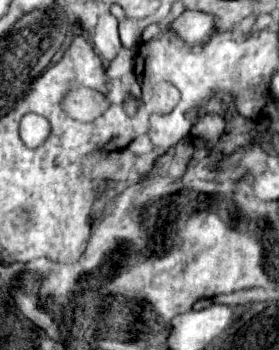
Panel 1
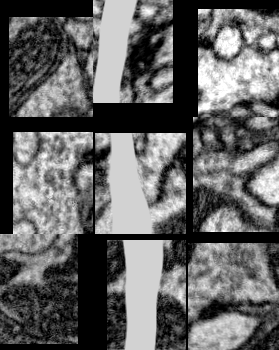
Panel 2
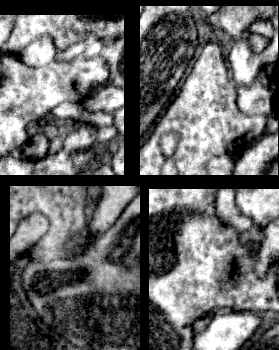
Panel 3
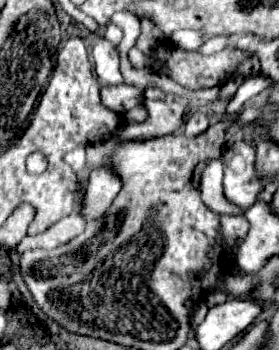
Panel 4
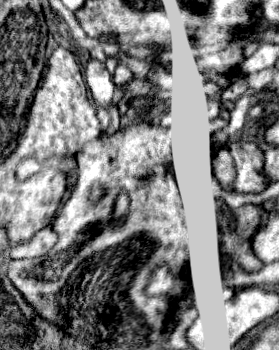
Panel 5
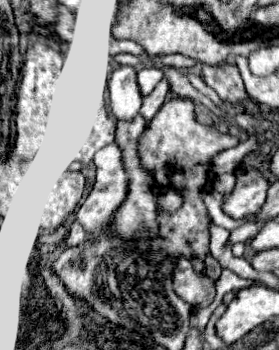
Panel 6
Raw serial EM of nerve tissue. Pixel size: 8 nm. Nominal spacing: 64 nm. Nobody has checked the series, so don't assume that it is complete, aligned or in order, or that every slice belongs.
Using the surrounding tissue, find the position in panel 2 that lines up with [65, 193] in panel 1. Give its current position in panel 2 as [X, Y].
[61, 208]

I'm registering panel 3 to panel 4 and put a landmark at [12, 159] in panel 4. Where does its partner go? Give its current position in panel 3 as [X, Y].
[144, 169]

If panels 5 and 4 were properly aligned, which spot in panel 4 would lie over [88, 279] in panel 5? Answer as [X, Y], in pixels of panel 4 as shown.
[110, 271]

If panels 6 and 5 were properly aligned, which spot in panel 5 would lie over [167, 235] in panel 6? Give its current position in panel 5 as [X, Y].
[143, 228]

